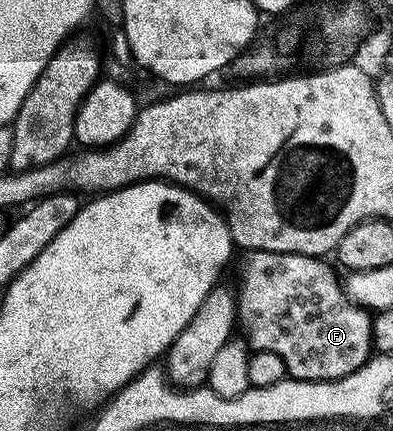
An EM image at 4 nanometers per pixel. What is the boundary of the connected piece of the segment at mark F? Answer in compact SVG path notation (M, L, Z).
M248 253L245 256L244 266L240 269L240 289L238 288L238 325L242 330L243 336L246 338L247 344L251 346L255 352L270 352L278 355L285 363L287 376L294 381L341 381L350 375L354 375L363 365L368 364L374 357L374 346L372 343L372 325L374 317L368 310L359 307L351 300L345 292L345 286L342 284L342 277L339 277L334 270L327 264L327 260L318 257L303 257L302 255L294 255L293 253Z

